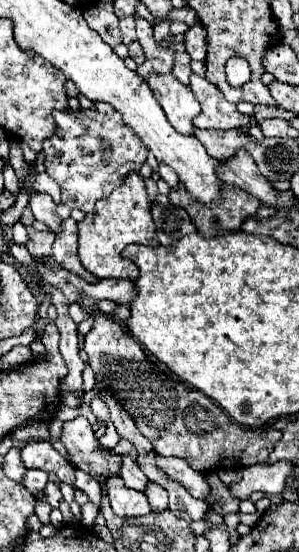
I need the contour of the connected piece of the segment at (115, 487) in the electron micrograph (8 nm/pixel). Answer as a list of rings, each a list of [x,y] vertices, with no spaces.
[[[119,476],[107,480],[105,488],[107,488],[111,508],[117,516],[129,518],[129,516],[145,516],[151,512],[147,496],[143,492],[127,488]]]

